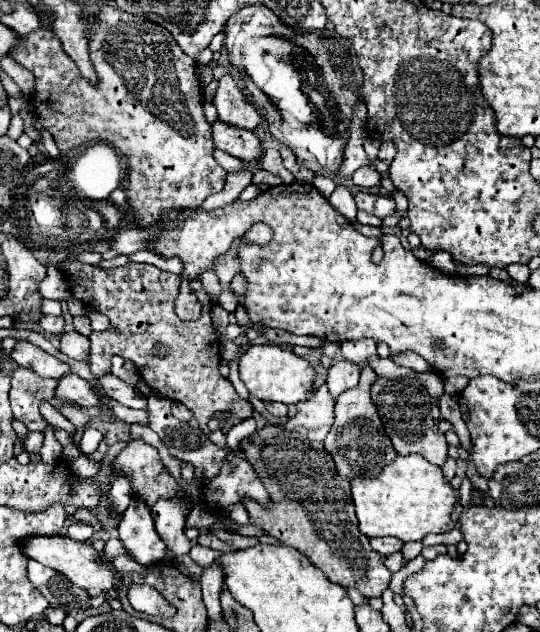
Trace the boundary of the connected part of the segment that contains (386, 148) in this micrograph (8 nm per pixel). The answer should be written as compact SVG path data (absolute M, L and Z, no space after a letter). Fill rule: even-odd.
M382 143L380 145L380 151L378 151L378 159L380 161L384 161L384 163L392 163L392 159L394 159L394 155L396 155L396 145L394 143Z

